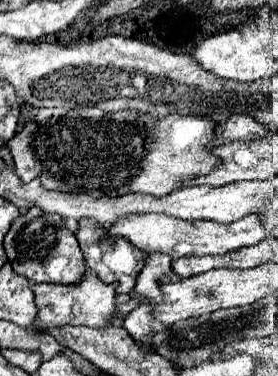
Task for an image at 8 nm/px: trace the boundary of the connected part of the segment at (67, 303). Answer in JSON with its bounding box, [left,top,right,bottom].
[33,272,115,330]

